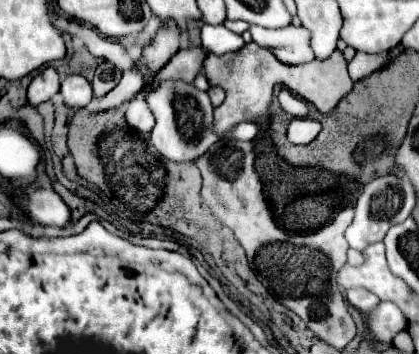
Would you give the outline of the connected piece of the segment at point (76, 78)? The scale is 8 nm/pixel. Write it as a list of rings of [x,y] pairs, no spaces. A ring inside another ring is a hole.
[[[68,75],[62,81],[60,95],[68,107],[86,107],[92,99],[92,87],[82,75]]]

